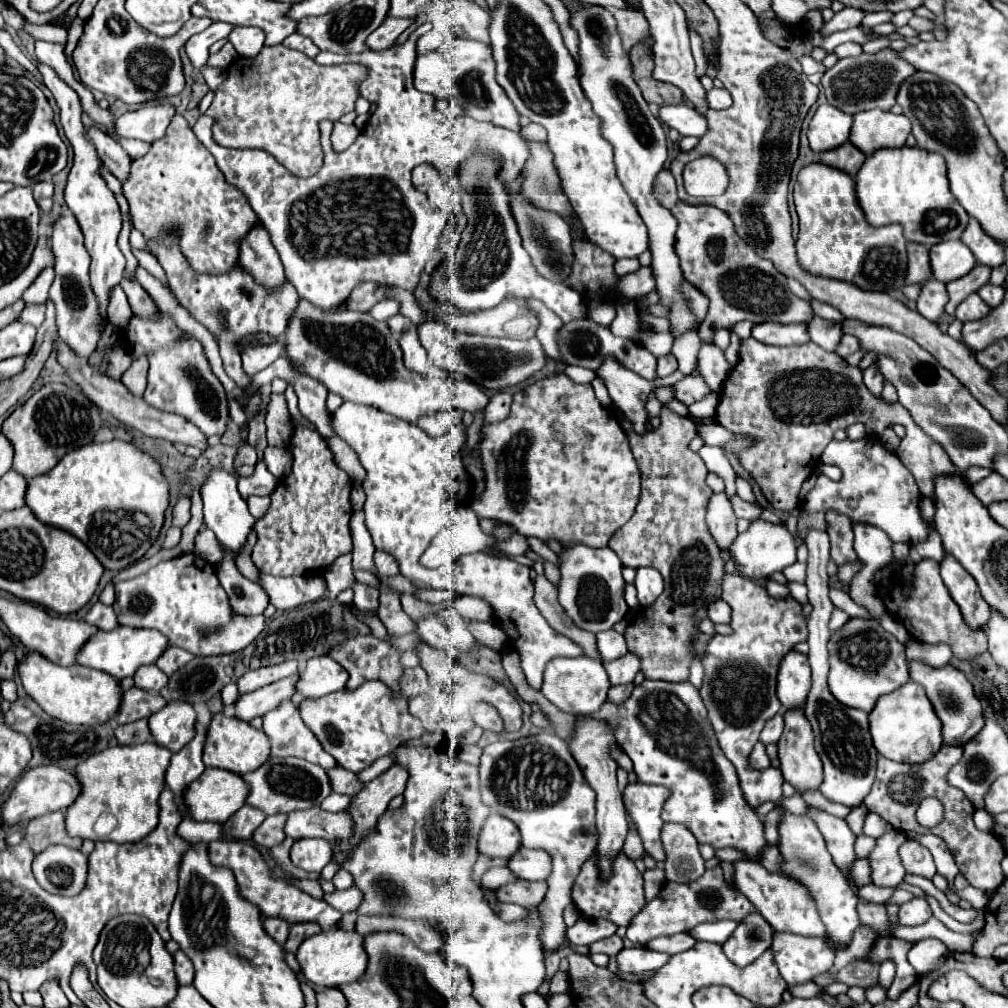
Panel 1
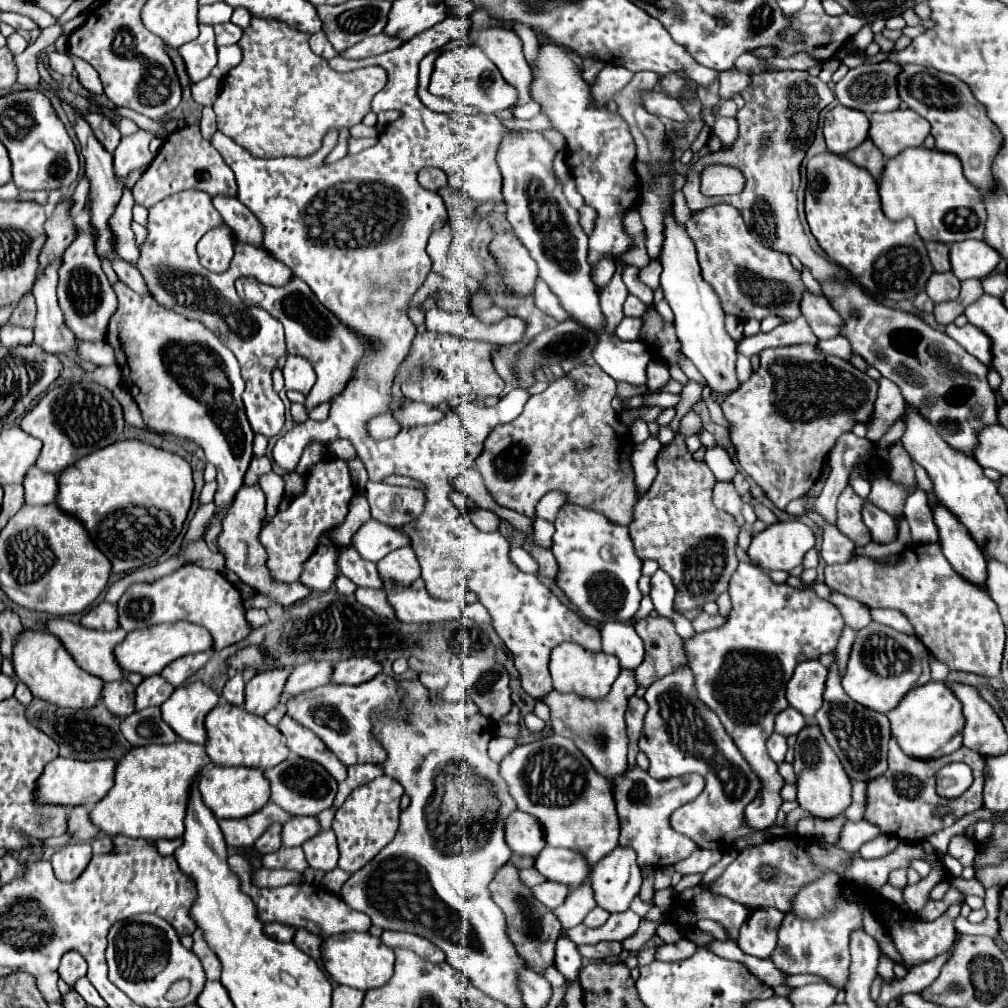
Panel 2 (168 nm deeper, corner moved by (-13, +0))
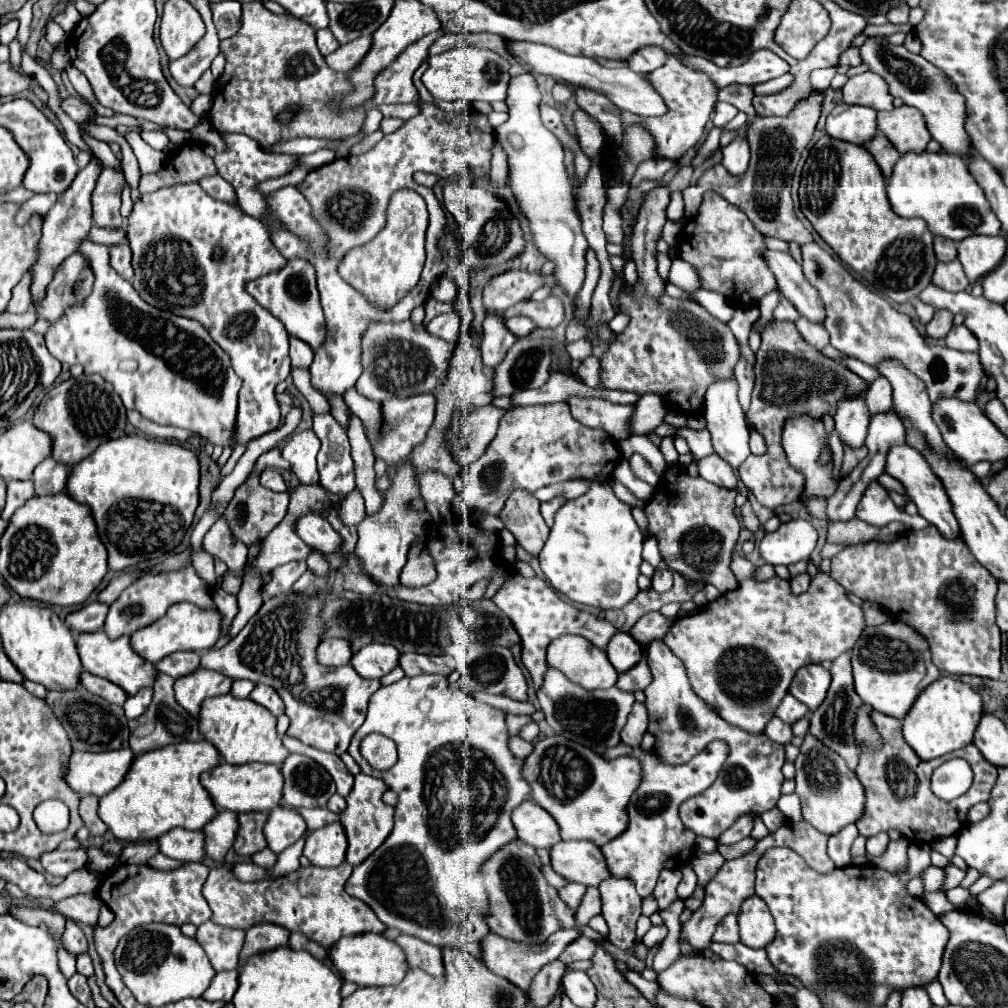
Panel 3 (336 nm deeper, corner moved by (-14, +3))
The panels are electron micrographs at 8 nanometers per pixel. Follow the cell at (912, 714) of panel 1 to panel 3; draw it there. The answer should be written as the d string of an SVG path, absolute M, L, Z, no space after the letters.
M940 677L936 683L930 683L912 705L912 711L902 721L904 741L916 751L920 759L936 759L956 749L964 749L972 743L974 729L984 711L980 695L976 695L966 683L954 677Z

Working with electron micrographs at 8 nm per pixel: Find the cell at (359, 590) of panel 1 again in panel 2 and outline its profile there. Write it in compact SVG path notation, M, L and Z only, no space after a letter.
M339 546L339 572L349 580L353 580L357 586L369 586L369 588L381 586L377 566L361 558L353 546Z

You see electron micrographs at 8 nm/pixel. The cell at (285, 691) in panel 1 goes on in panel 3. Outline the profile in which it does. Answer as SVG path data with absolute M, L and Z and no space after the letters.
M326 639L316 649L316 659L324 667L346 665L350 657L352 657L352 653L350 653L348 643L344 643L344 639Z

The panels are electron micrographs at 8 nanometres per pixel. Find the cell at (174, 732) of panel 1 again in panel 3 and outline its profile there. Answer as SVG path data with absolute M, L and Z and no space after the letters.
M196 669L194 673L176 679L174 695L176 695L178 705L184 707L194 719L198 719L204 699L226 695L230 691L230 683L232 683L232 679L228 679L216 671Z

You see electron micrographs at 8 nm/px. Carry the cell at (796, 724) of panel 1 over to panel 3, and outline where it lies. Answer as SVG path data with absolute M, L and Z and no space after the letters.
M806 733L800 747L800 755L794 761L796 767L796 795L802 801L802 815L812 827L826 835L838 833L842 827L856 823L864 811L864 789L858 777L846 767L844 759L820 743L816 737Z

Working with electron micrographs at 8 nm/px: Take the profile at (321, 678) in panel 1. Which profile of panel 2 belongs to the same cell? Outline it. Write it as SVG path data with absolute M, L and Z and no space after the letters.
M349 658L333 666L331 682L335 684L363 684L375 678L381 672L381 666L373 658Z

